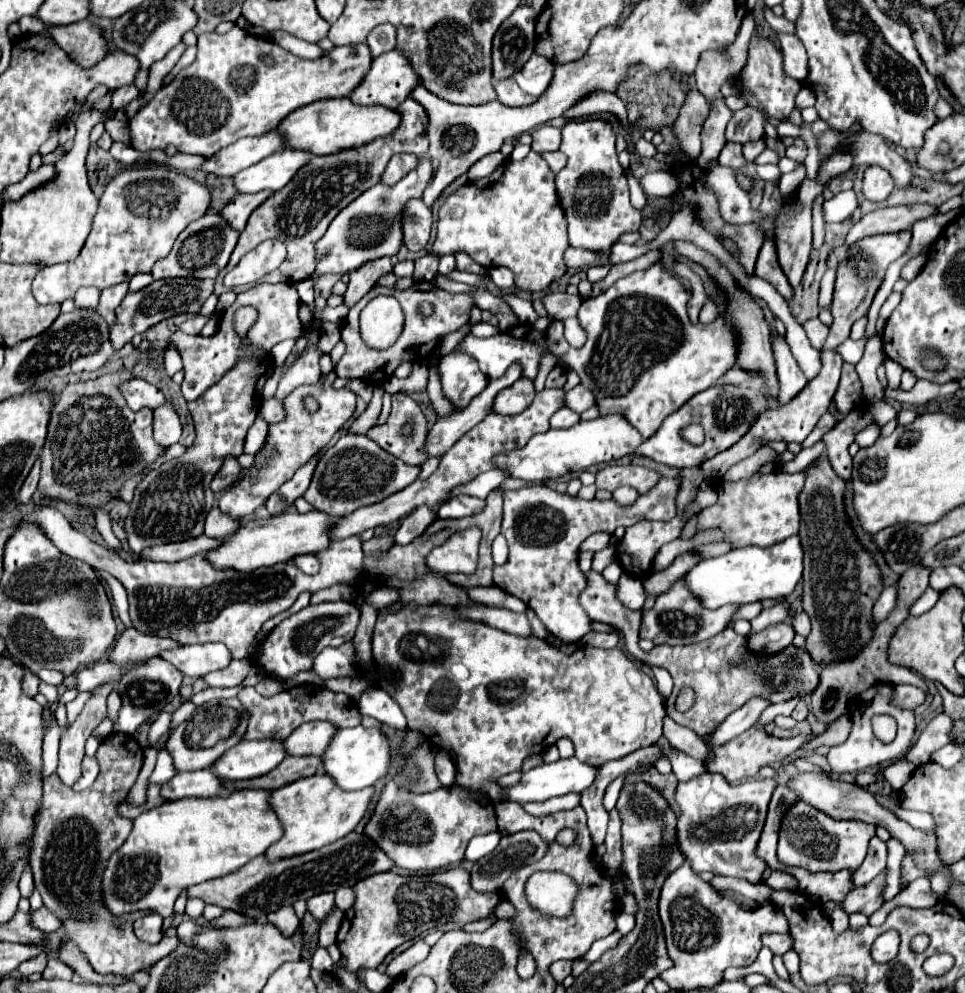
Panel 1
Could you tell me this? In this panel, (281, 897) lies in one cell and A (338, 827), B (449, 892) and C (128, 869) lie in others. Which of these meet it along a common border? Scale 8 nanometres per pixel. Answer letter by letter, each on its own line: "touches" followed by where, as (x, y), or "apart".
A: touches (306, 852)
B: touches (371, 875)
C: touches (227, 873)

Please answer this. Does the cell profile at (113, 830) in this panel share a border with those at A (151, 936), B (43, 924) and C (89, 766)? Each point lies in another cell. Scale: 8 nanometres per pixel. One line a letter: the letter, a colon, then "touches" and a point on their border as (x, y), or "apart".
A: touches (144, 940)
B: touches (54, 913)
C: touches (93, 781)

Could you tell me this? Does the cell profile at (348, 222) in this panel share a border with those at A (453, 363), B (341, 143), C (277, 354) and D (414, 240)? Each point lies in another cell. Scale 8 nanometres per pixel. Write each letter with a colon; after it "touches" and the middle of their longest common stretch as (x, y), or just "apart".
A: apart
B: apart
C: apart
D: touches (403, 215)

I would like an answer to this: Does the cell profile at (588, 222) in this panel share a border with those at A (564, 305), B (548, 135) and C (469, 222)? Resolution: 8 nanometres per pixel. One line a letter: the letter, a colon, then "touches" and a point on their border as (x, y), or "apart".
A: apart
B: touches (560, 138)
C: touches (562, 210)

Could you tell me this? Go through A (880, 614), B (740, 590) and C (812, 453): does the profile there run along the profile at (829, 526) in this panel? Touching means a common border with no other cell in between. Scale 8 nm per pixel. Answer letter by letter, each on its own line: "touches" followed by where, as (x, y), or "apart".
A: touches (873, 607)
B: touches (802, 556)
C: touches (813, 460)

